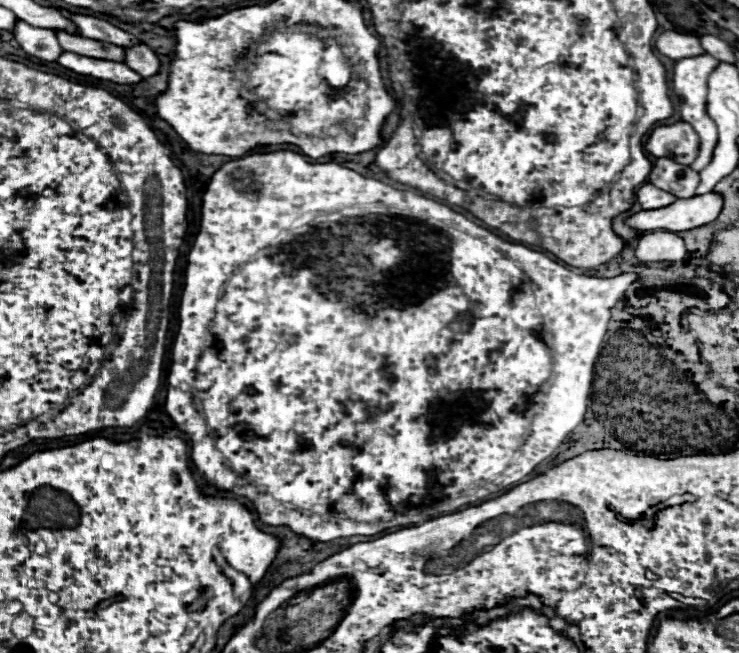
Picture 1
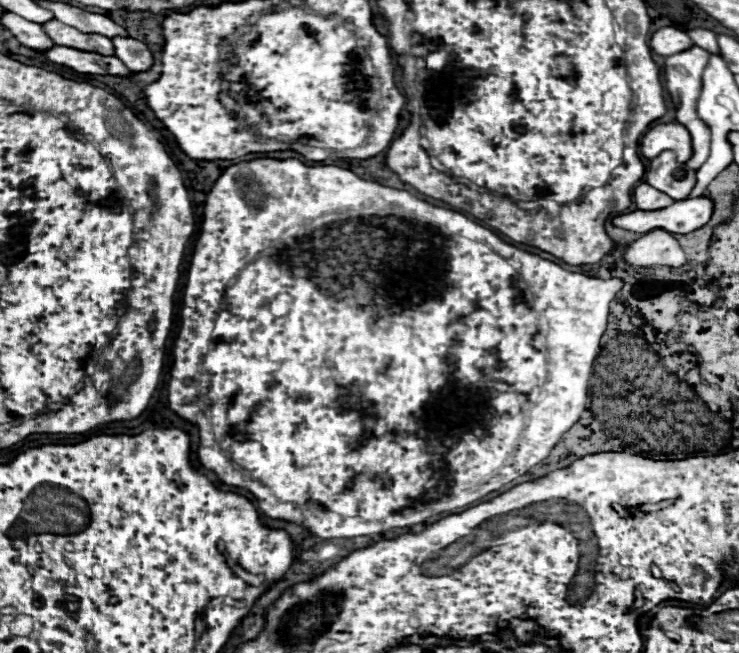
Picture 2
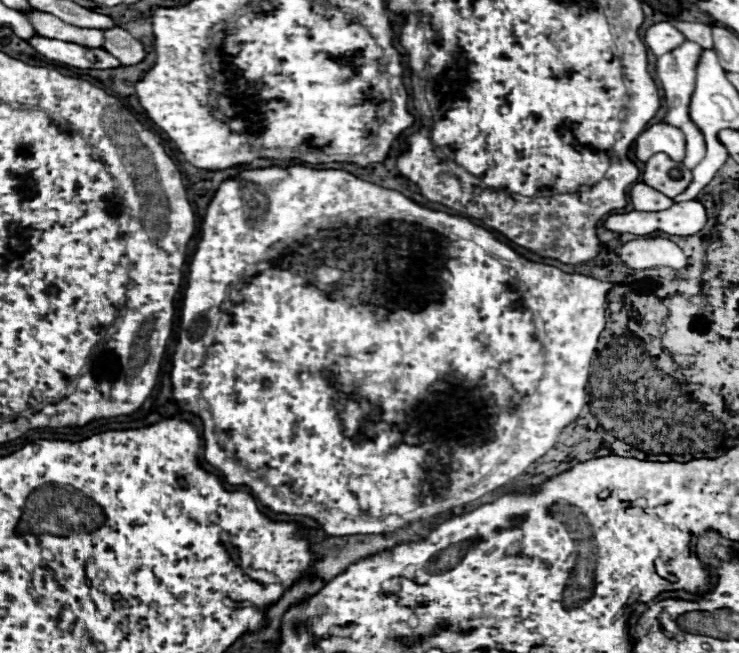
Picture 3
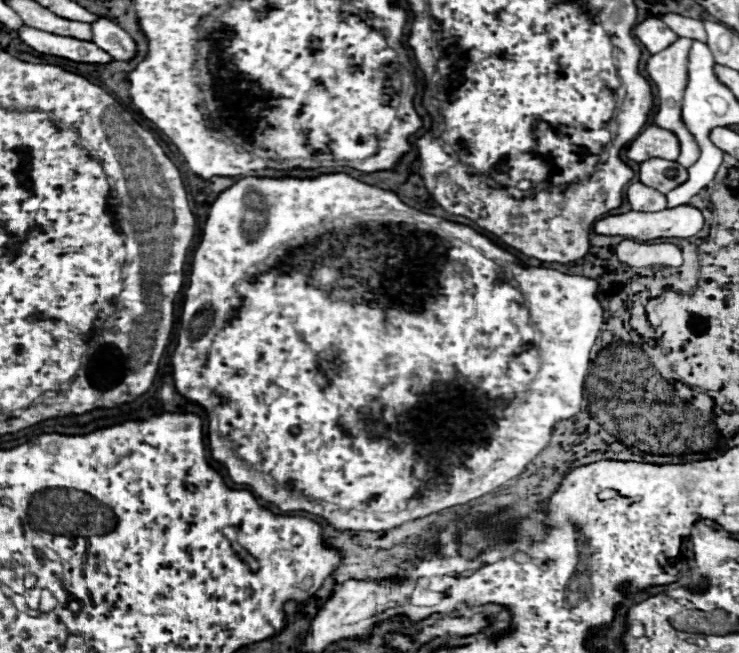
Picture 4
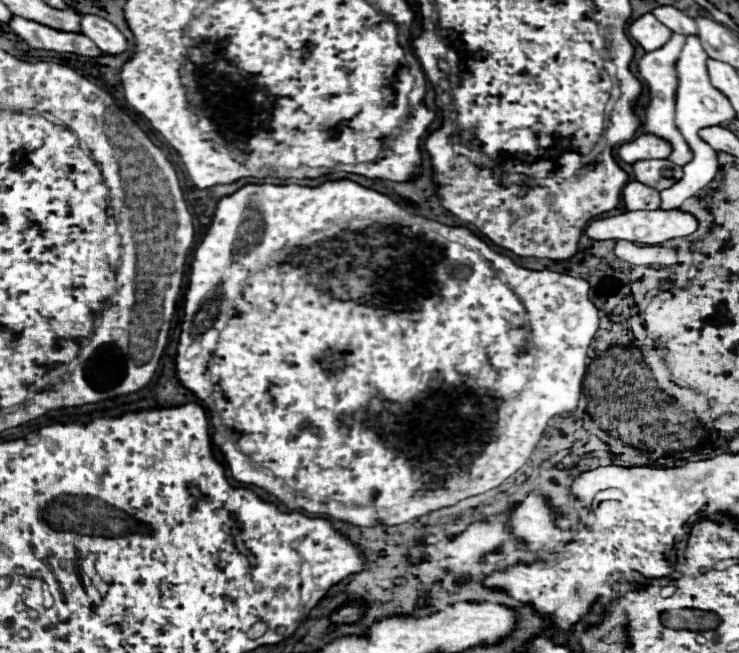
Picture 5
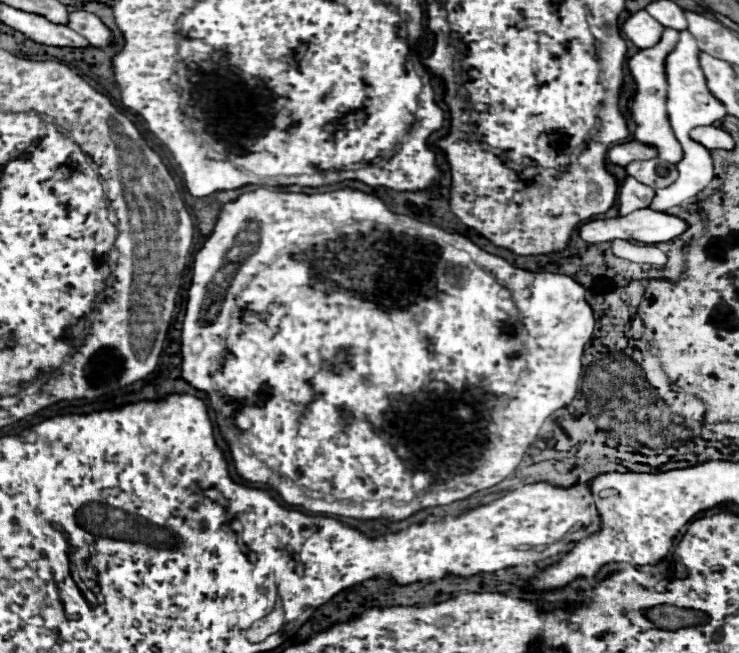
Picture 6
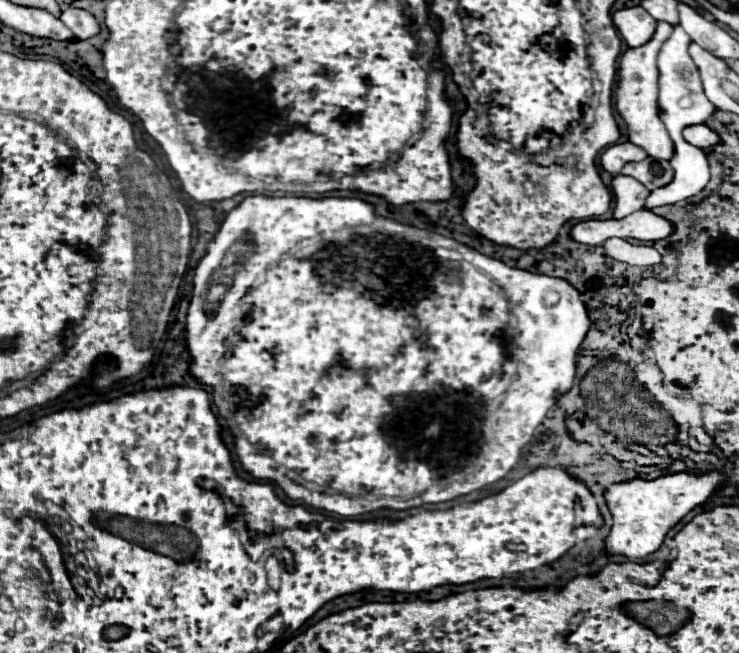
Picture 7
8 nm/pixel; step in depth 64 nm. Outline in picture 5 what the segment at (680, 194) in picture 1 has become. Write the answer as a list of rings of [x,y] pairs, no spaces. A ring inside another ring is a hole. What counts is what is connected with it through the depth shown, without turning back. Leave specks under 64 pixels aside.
[[[640,160],[640,164],[634,164],[634,178],[656,190],[670,188],[682,176],[682,168],[670,160]]]

